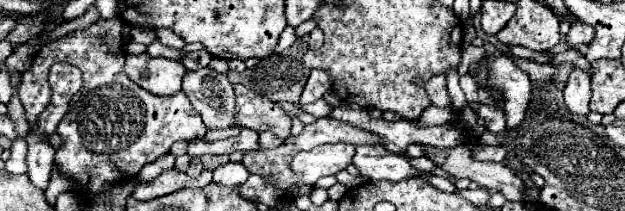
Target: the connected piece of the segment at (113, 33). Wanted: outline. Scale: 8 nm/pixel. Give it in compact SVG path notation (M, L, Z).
M118 17L98 19L92 27L74 31L42 47L34 57L32 67L22 73L18 91L26 117L32 123L50 101L50 65L67 62L82 71L84 85L76 95L76 105L74 109L68 109L58 125L62 147L56 151L56 163L62 167L62 173L72 175L80 183L77 190L84 195L96 195L106 183L126 181L138 175L146 163L168 153L176 141L190 141L206 135L202 117L194 111L182 91L172 97L156 97L128 79L122 69L126 55L120 29L122 21Z

